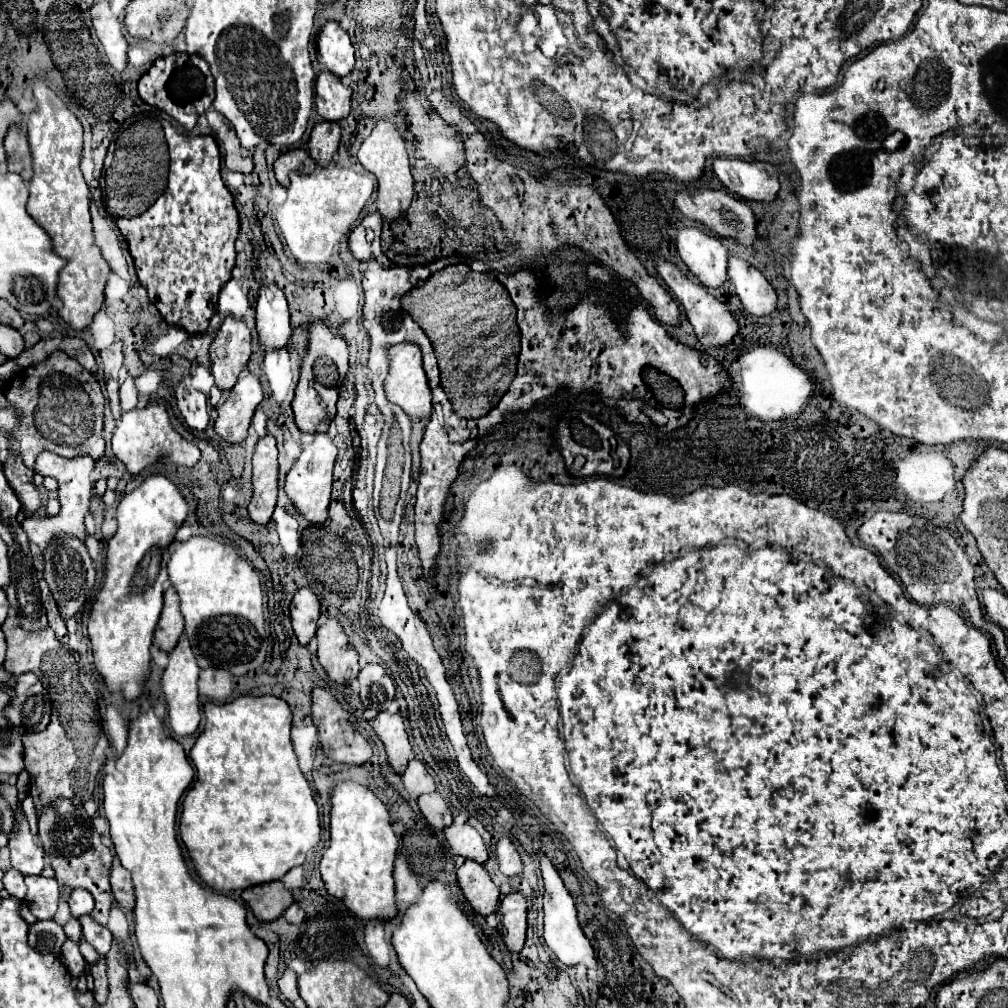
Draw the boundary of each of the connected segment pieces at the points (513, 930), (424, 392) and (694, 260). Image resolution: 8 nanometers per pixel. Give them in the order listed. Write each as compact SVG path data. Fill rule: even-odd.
M514 890L500 900L498 932L510 952L522 950L526 938L526 898L520 890Z
M404 342L388 348L390 372L384 380L384 390L390 402L398 404L410 418L430 418L432 416L432 390L422 368L422 352L416 344Z
M686 226L678 230L676 248L688 270L706 288L718 288L726 282L728 252L720 238L710 236L700 228Z

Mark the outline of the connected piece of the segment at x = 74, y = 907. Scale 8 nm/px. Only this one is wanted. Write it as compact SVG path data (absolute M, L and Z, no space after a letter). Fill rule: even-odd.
M76 888L76 890L70 894L68 904L70 904L70 910L72 910L74 918L78 918L78 916L82 916L82 914L90 914L90 912L92 912L92 908L94 908L94 898L92 898L92 894L88 894L88 890Z

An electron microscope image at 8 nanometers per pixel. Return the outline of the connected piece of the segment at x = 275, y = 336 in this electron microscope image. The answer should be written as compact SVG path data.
M278 286L260 288L258 306L256 306L256 328L262 346L282 348L288 344L292 334L290 312L286 296Z

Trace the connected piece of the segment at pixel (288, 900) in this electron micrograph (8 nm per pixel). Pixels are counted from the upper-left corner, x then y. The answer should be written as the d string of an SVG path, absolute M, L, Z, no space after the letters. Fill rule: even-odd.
M280 880L246 888L242 892L242 898L252 908L254 916L264 922L276 920L294 902L292 892L286 890Z

